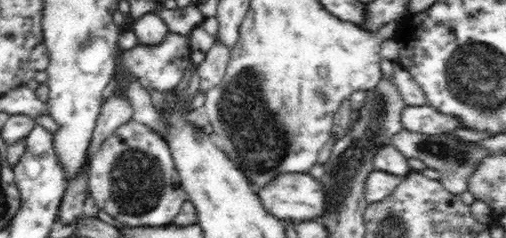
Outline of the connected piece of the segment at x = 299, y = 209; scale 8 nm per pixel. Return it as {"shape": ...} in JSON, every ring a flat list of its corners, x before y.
{"shape":[[308,172,306,174,278,175,278,179,269,181,265,186,255,188,262,205,278,219,290,219,292,222,304,222,320,218,328,205,326,194,320,179]]}

